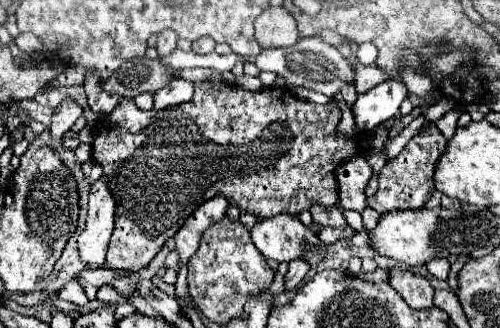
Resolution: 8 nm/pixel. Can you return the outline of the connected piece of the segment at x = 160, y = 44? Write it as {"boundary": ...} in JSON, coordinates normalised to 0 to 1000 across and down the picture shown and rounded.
{"boundary":[[[326,95],[318,107],[318,125],[314,125],[314,155],[322,174],[334,174],[342,168],[350,149],[354,149],[354,125],[358,125],[358,107],[350,95]]]}

